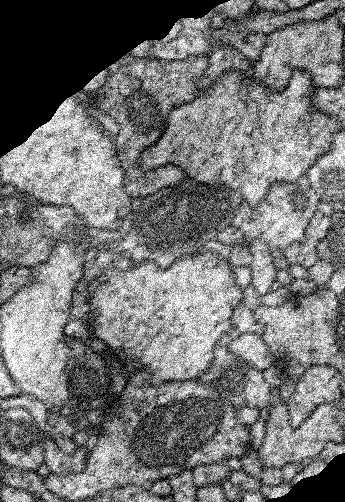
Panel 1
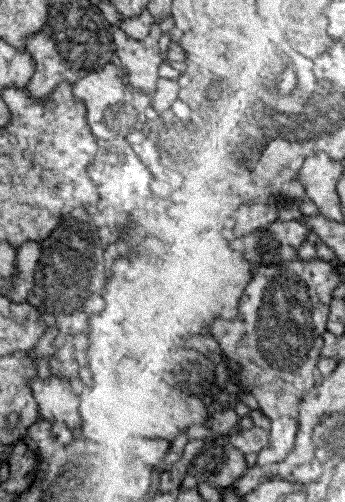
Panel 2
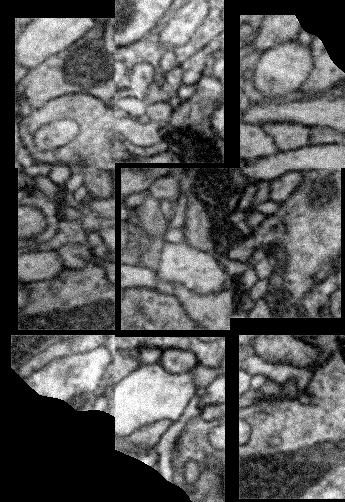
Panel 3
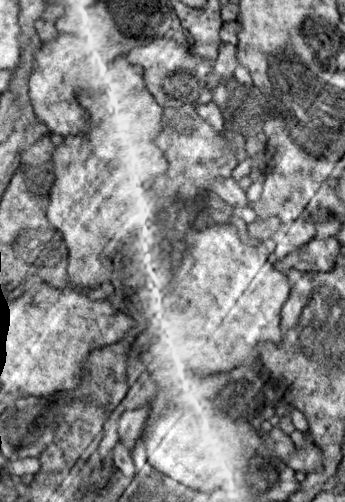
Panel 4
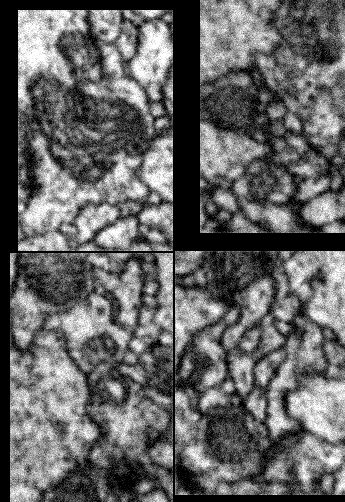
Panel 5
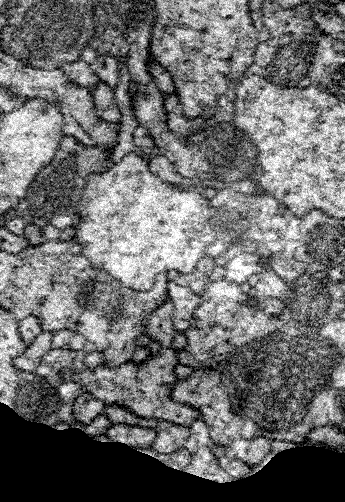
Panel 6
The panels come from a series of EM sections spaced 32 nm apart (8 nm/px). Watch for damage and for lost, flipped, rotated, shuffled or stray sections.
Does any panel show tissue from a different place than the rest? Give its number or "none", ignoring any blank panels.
3

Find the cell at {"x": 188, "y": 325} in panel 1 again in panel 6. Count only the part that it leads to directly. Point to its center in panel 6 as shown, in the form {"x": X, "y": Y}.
{"x": 131, "y": 224}

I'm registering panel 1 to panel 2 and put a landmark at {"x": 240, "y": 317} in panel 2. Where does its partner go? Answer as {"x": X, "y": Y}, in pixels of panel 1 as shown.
{"x": 159, "y": 390}

